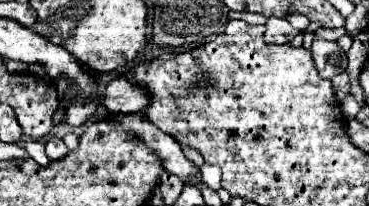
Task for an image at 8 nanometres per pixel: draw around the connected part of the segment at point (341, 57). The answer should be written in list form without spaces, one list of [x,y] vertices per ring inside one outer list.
[[[315,38],[311,46],[311,54],[321,78],[333,78],[347,70],[347,54],[339,48],[337,42]]]

